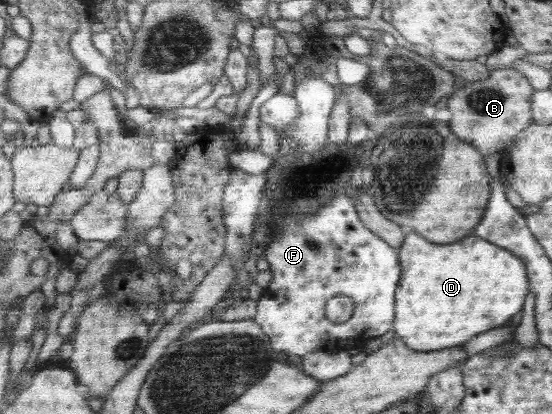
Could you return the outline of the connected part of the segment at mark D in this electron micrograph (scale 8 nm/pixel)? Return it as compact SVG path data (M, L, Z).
M412 232L398 251L400 262L404 260L404 274L395 291L396 324L392 330L412 350L464 345L476 332L511 325L532 296L528 265L522 257L482 238L468 236L464 244L432 244Z

